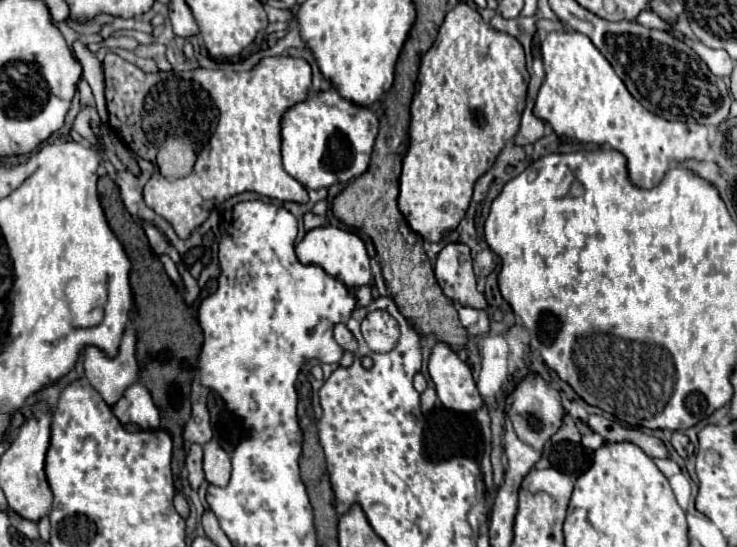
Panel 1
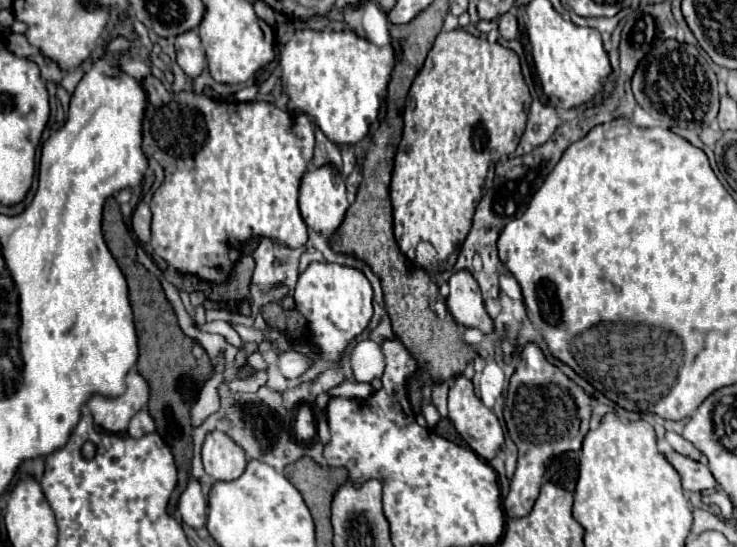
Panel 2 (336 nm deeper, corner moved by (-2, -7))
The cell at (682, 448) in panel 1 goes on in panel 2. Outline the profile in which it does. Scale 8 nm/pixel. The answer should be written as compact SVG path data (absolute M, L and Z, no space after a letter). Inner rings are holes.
M667 433L665 439L669 441L669 445L671 445L677 453L681 453L681 455L685 455L685 457L691 457L691 459L699 459L699 457L701 457L701 453L699 453L687 439L683 439L681 435L677 435L677 433Z

